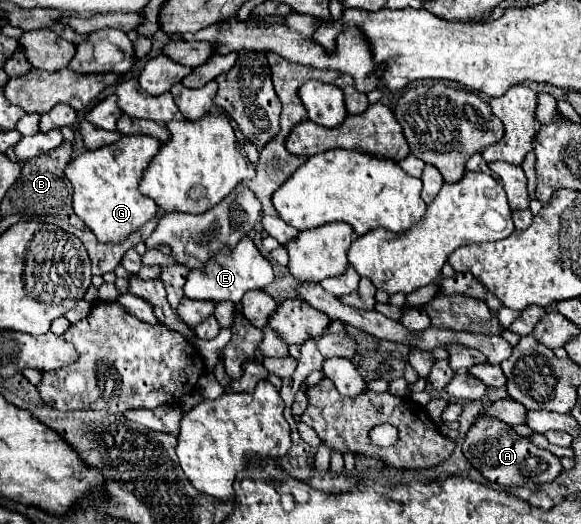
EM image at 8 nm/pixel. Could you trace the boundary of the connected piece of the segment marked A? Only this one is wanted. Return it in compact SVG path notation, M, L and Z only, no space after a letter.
M479 416L467 432L463 454L489 482L501 486L541 486L553 482L553 478L563 470L555 454L533 446L527 438L513 434L505 422L487 416Z

